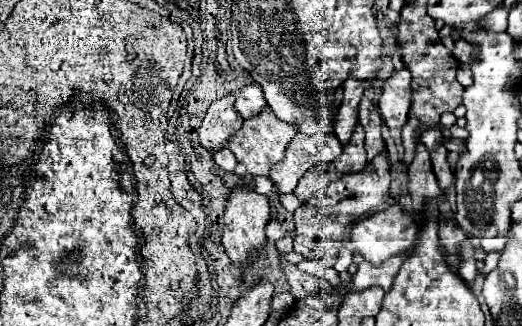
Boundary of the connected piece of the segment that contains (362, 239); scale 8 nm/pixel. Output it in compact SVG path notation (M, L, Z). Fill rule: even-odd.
M393 205L385 211L367 215L363 219L359 219L353 229L351 229L351 239L349 239L349 247L357 253L363 255L365 261L369 261L373 267L379 267L383 261L401 255L405 251L411 251L411 247L415 245L415 231L417 231L417 223L413 213L401 209L399 205Z

